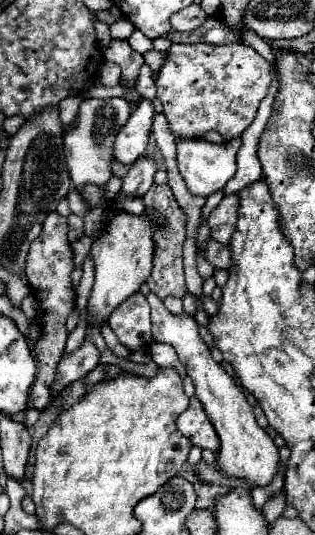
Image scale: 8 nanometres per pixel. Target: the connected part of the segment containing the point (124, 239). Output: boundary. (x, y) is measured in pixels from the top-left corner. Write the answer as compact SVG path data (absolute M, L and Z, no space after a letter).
M121 214L113 216L109 226L99 232L91 246L91 258L95 262L95 284L87 304L87 322L97 324L97 320L107 322L113 308L117 308L127 296L137 292L143 282L147 282L153 264L153 232L149 216L141 214Z

